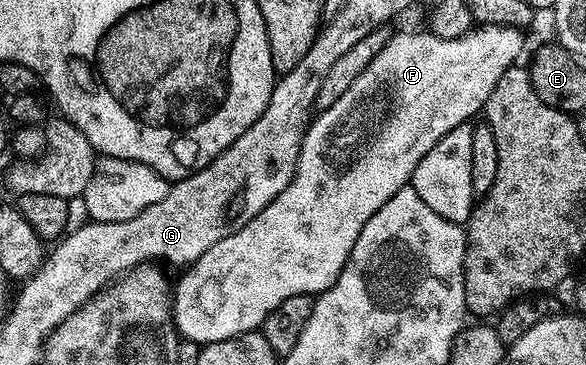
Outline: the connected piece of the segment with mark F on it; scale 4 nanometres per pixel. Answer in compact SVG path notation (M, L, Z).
M505 25L474 27L459 39L439 39L434 33L428 31L395 33L390 36L383 51L373 57L371 63L359 75L359 79L355 79L351 83L351 87L347 91L343 91L343 95L339 95L339 99L335 99L335 103L331 103L331 107L320 110L310 120L291 183L287 183L287 187L283 187L283 191L279 191L279 195L275 195L275 199L271 199L271 203L267 203L267 207L263 207L263 211L259 211L259 215L255 215L255 219L251 219L251 223L247 223L247 227L239 227L239 231L235 231L235 235L227 235L227 239L219 239L219 243L215 243L215 247L203 251L203 255L199 255L199 259L182 272L185 274L178 279L177 289L175 285L171 293L171 318L177 333L184 340L193 341L199 347L243 336L245 333L260 330L267 317L285 299L289 299L291 296L316 295L323 292L324 289L330 289L337 276L343 271L343 267L351 255L351 247L355 247L355 239L359 239L359 231L363 231L367 219L371 219L371 215L375 215L375 211L379 211L379 207L383 207L383 203L387 203L387 199L391 199L391 195L395 195L395 191L406 188L412 182L415 167L419 167L419 159L423 159L423 155L427 155L427 151L431 151L431 147L435 147L435 143L439 143L439 139L443 139L443 135L447 135L447 131L455 131L455 127L472 122L474 120L472 117L476 113L478 116L484 110L487 99L491 99L491 91L495 91L495 83L499 83L503 71L518 64L517 56L521 53L521 36L522 34L518 30L508 29Z

